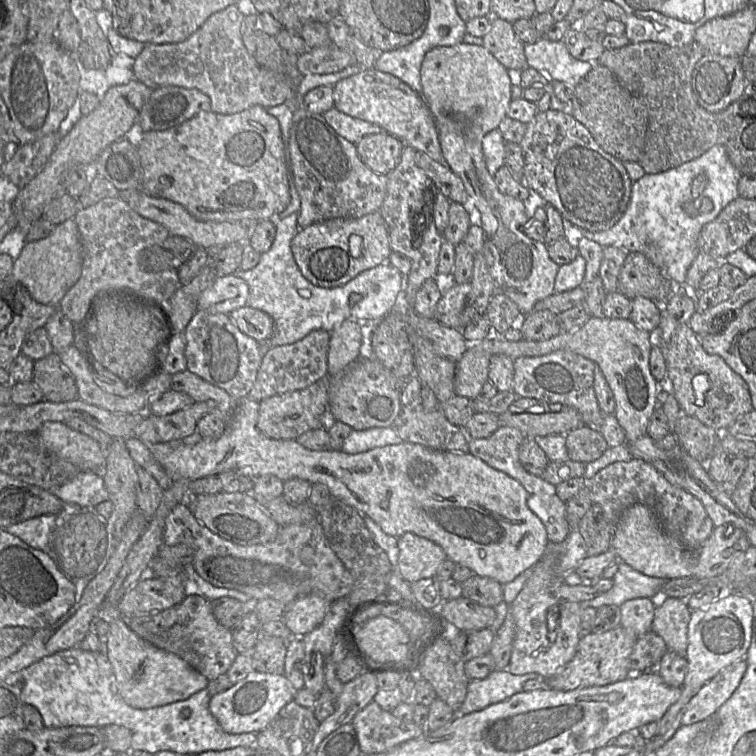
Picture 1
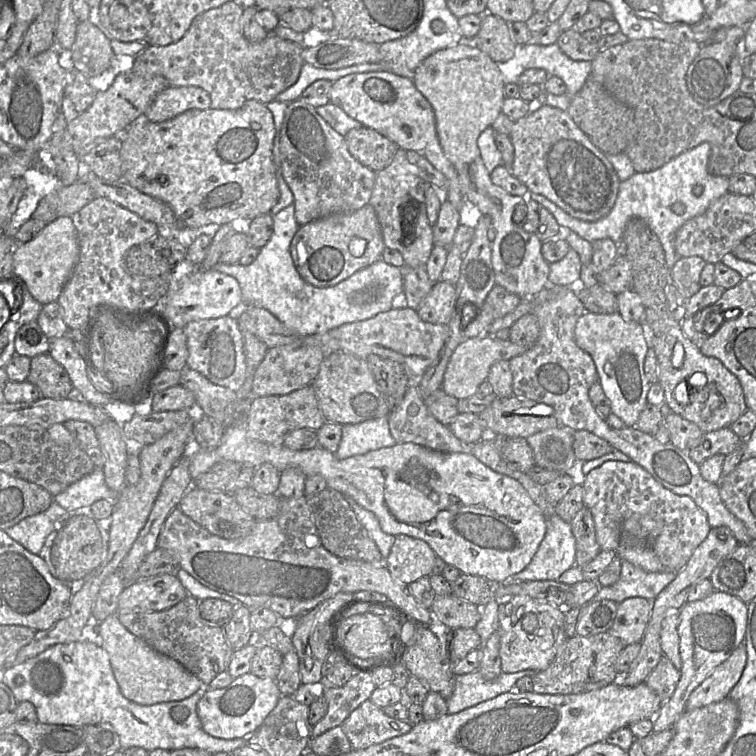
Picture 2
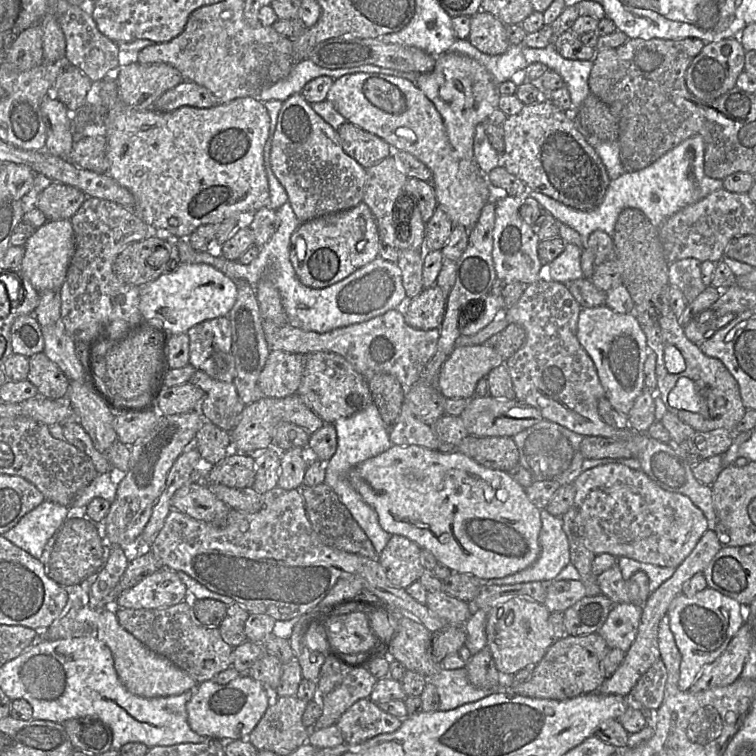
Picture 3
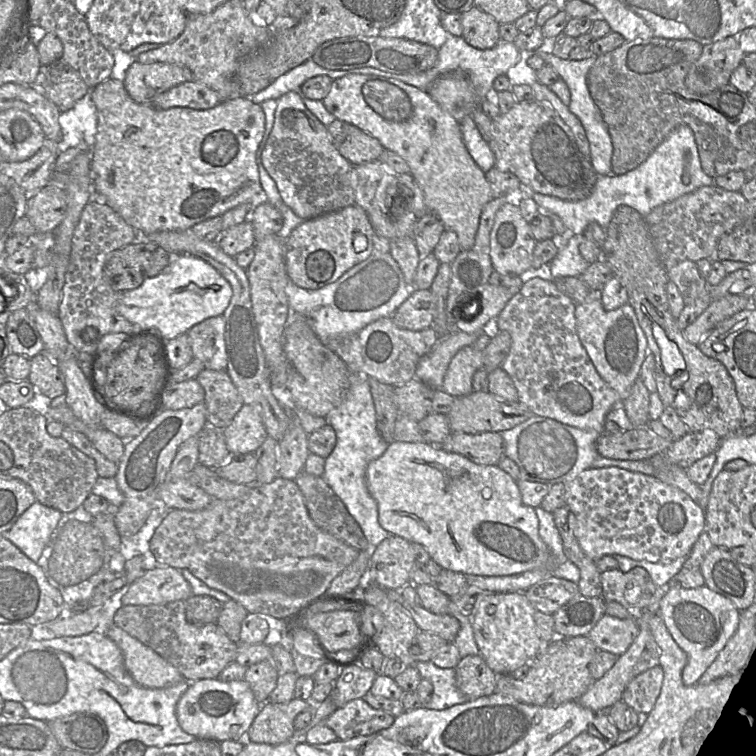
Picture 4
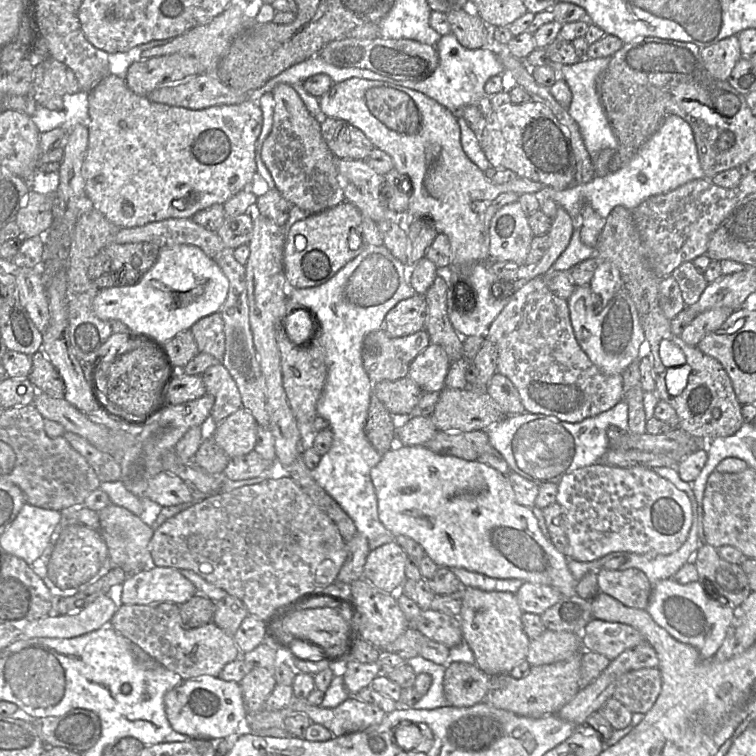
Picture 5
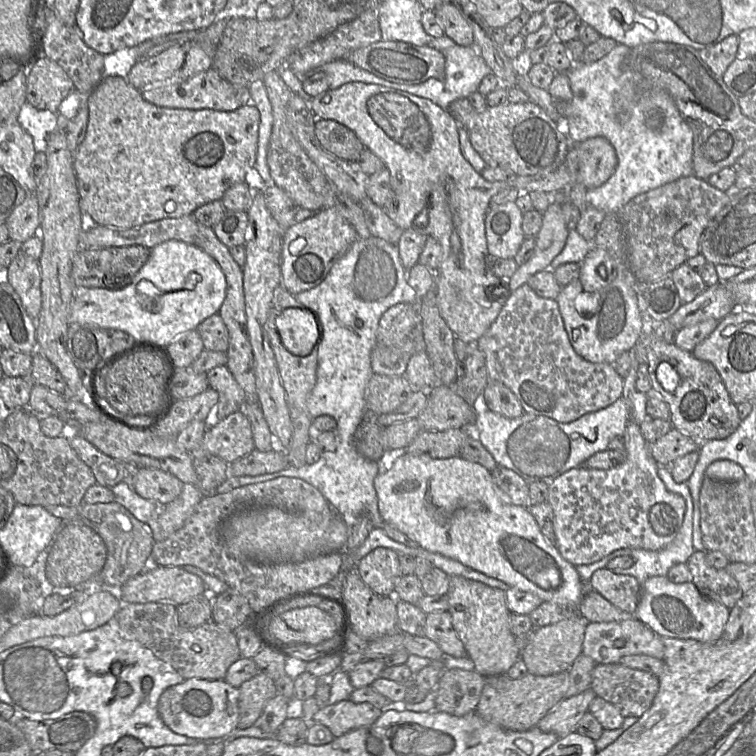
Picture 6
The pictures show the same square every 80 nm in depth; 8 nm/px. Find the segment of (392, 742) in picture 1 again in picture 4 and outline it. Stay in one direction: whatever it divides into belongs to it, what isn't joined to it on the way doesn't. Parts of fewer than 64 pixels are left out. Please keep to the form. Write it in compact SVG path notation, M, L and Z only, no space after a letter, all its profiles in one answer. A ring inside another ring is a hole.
M354 699L337 708L325 719L324 725L335 732L338 740L345 741L387 729L394 719L391 714L371 707L364 699Z

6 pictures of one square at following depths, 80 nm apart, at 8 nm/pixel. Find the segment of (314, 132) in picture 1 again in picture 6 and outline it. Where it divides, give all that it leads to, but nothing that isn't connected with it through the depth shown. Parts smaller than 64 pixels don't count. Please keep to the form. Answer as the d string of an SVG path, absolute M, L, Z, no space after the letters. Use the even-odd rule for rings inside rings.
M275 70L266 73L262 81L267 90L273 113L272 131L267 151L267 164L272 183L283 189L301 208L318 212L326 207L333 207L333 184L309 158L288 125L286 105L290 98L291 90Z

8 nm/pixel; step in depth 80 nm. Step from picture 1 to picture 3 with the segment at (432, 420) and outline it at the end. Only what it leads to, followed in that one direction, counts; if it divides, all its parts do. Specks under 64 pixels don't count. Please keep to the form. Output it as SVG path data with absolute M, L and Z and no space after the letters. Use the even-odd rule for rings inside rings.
M405 402L396 423L389 430L392 445L419 445L442 452L455 450L441 442L433 432L431 425L418 419Z

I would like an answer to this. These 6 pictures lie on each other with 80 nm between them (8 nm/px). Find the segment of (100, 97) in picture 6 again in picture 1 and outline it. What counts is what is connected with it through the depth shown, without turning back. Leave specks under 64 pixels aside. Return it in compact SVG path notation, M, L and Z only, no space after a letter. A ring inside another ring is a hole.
M255 105L234 114L199 112L182 124L164 131L137 136L137 151L143 170L140 189L146 194L182 205L201 221L255 223L274 219L290 202L289 165L278 120Z

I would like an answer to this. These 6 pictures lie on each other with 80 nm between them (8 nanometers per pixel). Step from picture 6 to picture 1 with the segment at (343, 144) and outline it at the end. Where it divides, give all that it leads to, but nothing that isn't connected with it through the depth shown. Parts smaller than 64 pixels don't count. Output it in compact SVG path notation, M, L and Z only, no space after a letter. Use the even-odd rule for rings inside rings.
M387 132L366 135L356 143L360 160L378 174L388 174L396 168L403 148L402 141Z

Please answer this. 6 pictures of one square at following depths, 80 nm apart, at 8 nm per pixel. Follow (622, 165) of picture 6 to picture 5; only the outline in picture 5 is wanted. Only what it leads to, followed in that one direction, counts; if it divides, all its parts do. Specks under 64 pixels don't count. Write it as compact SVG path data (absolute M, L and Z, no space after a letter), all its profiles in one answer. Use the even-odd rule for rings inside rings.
M610 57L581 58L575 64L555 66L559 77L566 81L572 92L572 101L567 107L567 111L578 124L590 157L597 157L597 154L603 149L611 149L615 152L618 146L618 141L612 131L596 90L596 80L606 70L609 61ZM677 115L666 118L661 127L639 149L628 164L605 176L596 176L581 185L571 185L557 191L545 187L538 191L537 199L551 199L562 207L574 220L574 229L581 224L581 208L589 204L603 219L606 219L616 206L633 210L651 196L672 191L685 183L706 178L701 168L697 148L690 125Z

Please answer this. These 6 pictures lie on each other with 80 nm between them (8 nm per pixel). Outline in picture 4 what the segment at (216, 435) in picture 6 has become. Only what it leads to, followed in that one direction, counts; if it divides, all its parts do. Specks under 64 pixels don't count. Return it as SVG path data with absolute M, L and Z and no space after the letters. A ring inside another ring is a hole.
M244 404L222 434L231 455L254 453L268 437L260 407Z

